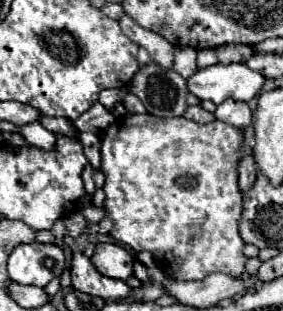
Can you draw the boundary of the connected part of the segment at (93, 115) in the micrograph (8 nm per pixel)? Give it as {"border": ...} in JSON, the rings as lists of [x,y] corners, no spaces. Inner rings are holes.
{"border":[[[97,101],[93,104],[93,108],[89,112],[85,112],[79,118],[71,120],[71,126],[75,126],[79,132],[95,132],[95,134],[101,134],[113,122],[115,122],[115,116]]]}

